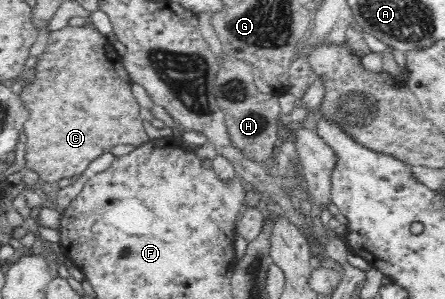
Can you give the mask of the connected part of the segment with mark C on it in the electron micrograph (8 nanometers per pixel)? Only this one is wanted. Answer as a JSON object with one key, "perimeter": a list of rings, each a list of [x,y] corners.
{"perimeter":[[[91,26],[66,27],[55,30],[49,38],[45,52],[34,62],[37,74],[30,78],[20,94],[23,103],[30,110],[30,120],[25,124],[26,167],[35,170],[41,179],[56,183],[63,178],[73,179],[87,170],[103,152],[110,151],[117,144],[133,144],[139,147],[149,142],[145,133],[140,106],[131,91],[131,78],[112,48],[112,44]]]}

